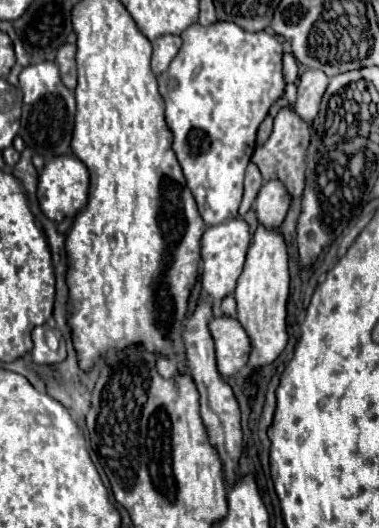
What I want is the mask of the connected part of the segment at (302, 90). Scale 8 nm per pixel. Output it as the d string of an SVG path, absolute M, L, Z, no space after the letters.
M309 69L303 73L299 81L297 101L295 101L295 113L305 121L313 123L313 117L317 117L317 109L321 105L321 97L329 85L329 77L321 71Z

